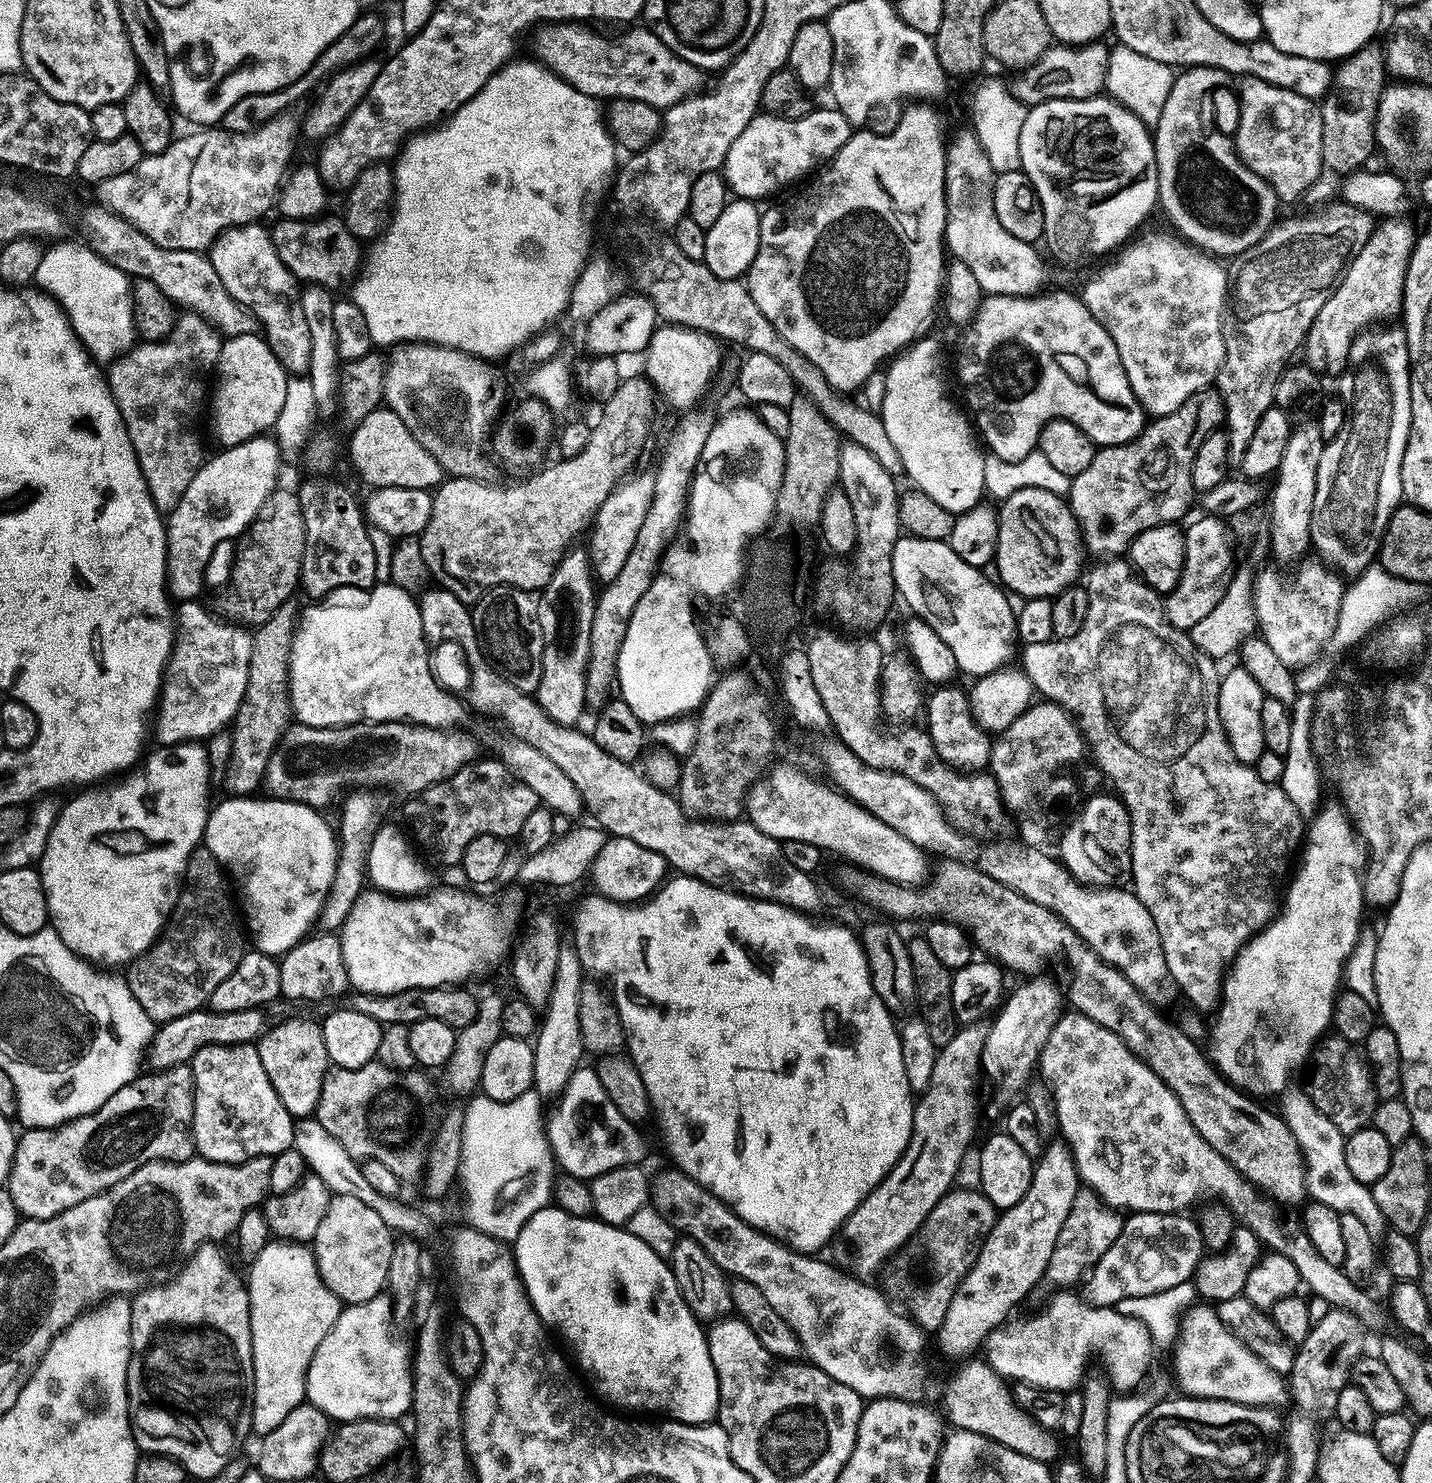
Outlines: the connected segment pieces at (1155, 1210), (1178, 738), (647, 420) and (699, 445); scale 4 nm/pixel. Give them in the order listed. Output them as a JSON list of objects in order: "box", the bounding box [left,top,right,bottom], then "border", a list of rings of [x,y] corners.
[{"box":[1038,1011,1383,1326],"border":[[[1065,1011],[1054,1026],[1050,1038],[1046,1038],[1046,1046],[1040,1055],[1038,1076],[1052,1097],[1059,1135],[1072,1151],[1074,1166],[1083,1187],[1095,1192],[1109,1208],[1124,1214],[1184,1214],[1192,1210],[1188,1208],[1195,1209],[1201,1202],[1219,1201],[1243,1227],[1249,1228],[1258,1237],[1265,1249],[1290,1258],[1290,1262],[1298,1266],[1301,1285],[1305,1289],[1308,1287],[1311,1295],[1324,1298],[1331,1307],[1353,1312],[1365,1326],[1383,1322],[1381,1305],[1361,1285],[1346,1278],[1343,1267],[1330,1266],[1330,1262],[1326,1262],[1326,1258],[1314,1250],[1314,1242],[1310,1242],[1307,1235],[1299,1231],[1288,1232],[1287,1226],[1280,1224],[1272,1209],[1273,1203],[1258,1194],[1257,1189],[1238,1170],[1234,1170],[1234,1166],[1230,1166],[1222,1154],[1218,1154],[1218,1150],[1204,1141],[1202,1134],[1194,1130],[1186,1110],[1182,1110],[1182,1102],[1178,1102],[1174,1090],[1170,1090],[1170,1086],[1166,1086],[1166,1082],[1162,1082],[1162,1078],[1158,1078],[1158,1074],[1154,1074],[1154,1070],[1150,1070],[1142,1058],[1134,1055],[1126,1042],[1118,1038],[1118,1034],[1106,1030],[1106,1026],[1098,1026],[1098,1022],[1086,1018],[1081,1012]]]},{"box":[1018,558,1306,1009],"border":[[[1108,558],[1097,564],[1100,565],[1089,574],[1088,581],[1086,581],[1088,597],[1090,598],[1090,610],[1086,610],[1086,622],[1082,622],[1082,630],[1078,630],[1078,634],[1074,634],[1074,638],[1066,638],[1065,640],[1053,638],[1046,642],[1025,644],[1023,645],[1022,651],[1019,653],[1018,660],[1021,660],[1019,663],[1022,665],[1024,673],[1030,678],[1033,689],[1035,689],[1039,695],[1041,692],[1041,694],[1044,695],[1041,697],[1043,697],[1045,701],[1062,705],[1062,707],[1067,709],[1069,714],[1076,719],[1076,725],[1080,727],[1080,734],[1084,737],[1087,751],[1090,753],[1090,756],[1096,759],[1096,763],[1094,763],[1095,767],[1099,769],[1105,777],[1108,775],[1109,782],[1116,787],[1113,788],[1115,795],[1119,796],[1126,807],[1128,807],[1130,822],[1132,823],[1132,875],[1130,877],[1130,884],[1132,883],[1133,885],[1131,884],[1131,887],[1134,889],[1137,898],[1142,902],[1142,906],[1146,906],[1146,910],[1150,910],[1150,918],[1154,918],[1154,926],[1158,926],[1158,938],[1162,938],[1162,954],[1166,954],[1166,970],[1168,971],[1168,975],[1172,977],[1173,985],[1175,985],[1178,992],[1181,992],[1194,1007],[1210,1007],[1209,1009],[1211,1009],[1213,1005],[1217,1003],[1218,997],[1222,991],[1222,981],[1232,961],[1235,960],[1237,954],[1240,953],[1240,949],[1243,948],[1257,932],[1261,932],[1261,930],[1272,921],[1272,917],[1276,915],[1278,911],[1278,897],[1282,892],[1282,881],[1290,872],[1290,867],[1288,868],[1288,859],[1290,859],[1295,852],[1297,855],[1298,849],[1305,839],[1306,820],[1300,816],[1298,810],[1294,808],[1294,803],[1290,802],[1290,799],[1287,798],[1279,784],[1267,784],[1266,782],[1262,782],[1262,778],[1258,778],[1258,774],[1253,765],[1243,764],[1242,762],[1238,762],[1238,758],[1234,758],[1234,750],[1230,750],[1230,742],[1226,738],[1224,727],[1222,726],[1222,718],[1218,714],[1218,690],[1220,689],[1222,672],[1221,669],[1216,669],[1216,666],[1218,666],[1217,661],[1200,650],[1191,640],[1187,631],[1175,628],[1175,626],[1168,623],[1167,618],[1164,616],[1163,607],[1158,606],[1157,593],[1153,592],[1152,587],[1150,587],[1149,584],[1145,584],[1144,581],[1136,575],[1132,565],[1128,563],[1127,559]]]},{"box":[418,376,658,601],"border":[[[637,376],[621,379],[618,390],[614,390],[614,398],[603,401],[604,413],[597,424],[591,425],[592,433],[586,448],[577,457],[569,460],[560,458],[557,464],[541,467],[535,474],[529,475],[532,477],[525,484],[487,484],[484,478],[453,476],[435,489],[430,522],[418,536],[418,556],[432,571],[437,585],[455,592],[462,601],[489,588],[507,586],[543,590],[547,586],[556,565],[573,547],[572,539],[593,523],[602,502],[606,502],[617,484],[637,467],[636,459],[648,444],[648,431],[652,428],[651,420],[658,397],[651,383]]]},{"box":[584,410,714,708],"border":[[[692,410],[688,413],[685,413],[680,421],[676,424],[676,429],[672,432],[672,437],[668,440],[668,445],[664,448],[664,457],[660,460],[660,469],[655,469],[654,475],[656,478],[656,493],[652,495],[652,505],[650,506],[650,510],[646,516],[646,522],[642,522],[642,530],[638,530],[638,538],[634,542],[634,550],[630,550],[630,558],[626,558],[626,566],[622,566],[622,570],[618,570],[618,574],[615,576],[611,582],[605,583],[603,585],[602,591],[599,593],[599,596],[596,600],[594,618],[592,622],[592,632],[590,638],[590,658],[588,662],[588,668],[586,670],[586,678],[587,678],[587,690],[584,694],[585,703],[593,708],[603,707],[605,702],[609,699],[610,693],[608,691],[613,691],[614,681],[616,678],[616,663],[618,662],[618,650],[622,650],[622,638],[626,638],[626,630],[630,626],[630,618],[634,614],[634,606],[638,606],[638,602],[642,602],[642,594],[646,594],[646,590],[650,590],[650,586],[652,585],[652,580],[658,575],[658,569],[660,566],[661,559],[664,554],[664,549],[668,547],[668,545],[672,542],[674,535],[677,533],[678,527],[681,525],[682,519],[686,514],[686,503],[688,501],[688,487],[692,484],[692,473],[696,471],[703,455],[704,455],[704,447],[706,446],[706,438],[710,438],[710,430],[712,429],[714,423],[714,416],[711,416],[708,412],[700,412],[701,410]]]}]

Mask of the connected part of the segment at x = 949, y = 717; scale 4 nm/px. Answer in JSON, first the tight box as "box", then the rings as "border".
{"box":[926,686,993,774],"border":[[[936,686],[926,700],[926,731],[934,742],[934,750],[952,768],[959,768],[969,774],[989,767],[992,758],[993,737],[976,724],[968,705],[968,693],[962,687]]]}

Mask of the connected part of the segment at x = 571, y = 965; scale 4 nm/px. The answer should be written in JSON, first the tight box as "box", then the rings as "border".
{"box":[534,946,586,1098],"border":[[[562,946],[558,950],[558,970],[554,970],[554,986],[550,990],[547,1008],[543,1009],[542,1019],[534,1037],[534,1090],[541,1098],[559,1097],[570,1078],[581,1067],[585,1059],[582,1030],[578,1026],[578,1002],[580,991],[586,986],[586,973],[578,958],[575,947]]]}

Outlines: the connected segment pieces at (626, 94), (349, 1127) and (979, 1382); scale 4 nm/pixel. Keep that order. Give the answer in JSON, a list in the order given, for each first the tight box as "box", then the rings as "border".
[{"box":[535,22,706,110],"border":[[[565,22],[563,24],[550,24],[539,29],[540,32],[540,45],[536,48],[536,56],[535,59],[539,61],[539,63],[543,64],[544,67],[548,68],[555,76],[560,76],[566,83],[570,86],[574,86],[578,90],[582,90],[582,94],[586,94],[587,96],[594,96],[597,98],[605,98],[604,96],[608,96],[607,99],[609,101],[614,101],[616,99],[637,99],[638,102],[646,102],[650,106],[657,108],[659,110],[663,110],[669,108],[670,106],[674,106],[678,102],[682,102],[687,98],[687,96],[693,95],[701,89],[705,87],[704,84],[704,76],[706,76],[705,69],[696,68],[690,62],[686,62],[682,58],[678,58],[673,54],[673,52],[668,49],[666,45],[662,41],[658,39],[652,33],[651,27],[643,26],[644,28],[636,28],[640,26],[632,26],[627,30],[621,31],[624,32],[621,36],[603,36],[600,32],[595,32],[595,27],[585,26],[580,22]]]},{"box":[314,1062,436,1182],"border":[[[379,1062],[361,1068],[329,1067],[322,1082],[322,1098],[318,1098],[314,1117],[327,1133],[332,1134],[342,1144],[352,1159],[359,1162],[382,1162],[382,1166],[386,1166],[386,1170],[390,1170],[390,1174],[394,1174],[402,1182],[419,1181],[424,1175],[424,1163],[430,1143],[430,1132],[423,1128],[424,1115],[436,1100],[431,1082],[423,1075],[427,1076],[420,1070],[395,1072]]]},{"box":[942,1358,1061,1465],"border":[[[972,1358],[961,1364],[964,1365],[949,1378],[948,1385],[944,1388],[942,1412],[953,1429],[977,1432],[1018,1454],[1026,1454],[1026,1458],[1034,1458],[1043,1464],[1051,1465],[1061,1459],[1060,1444],[1056,1441],[1057,1433],[1043,1428],[1035,1416],[1025,1409],[1024,1413],[1014,1396],[1012,1401],[1007,1388],[1009,1385],[997,1372],[993,1372],[980,1358]]]}]

